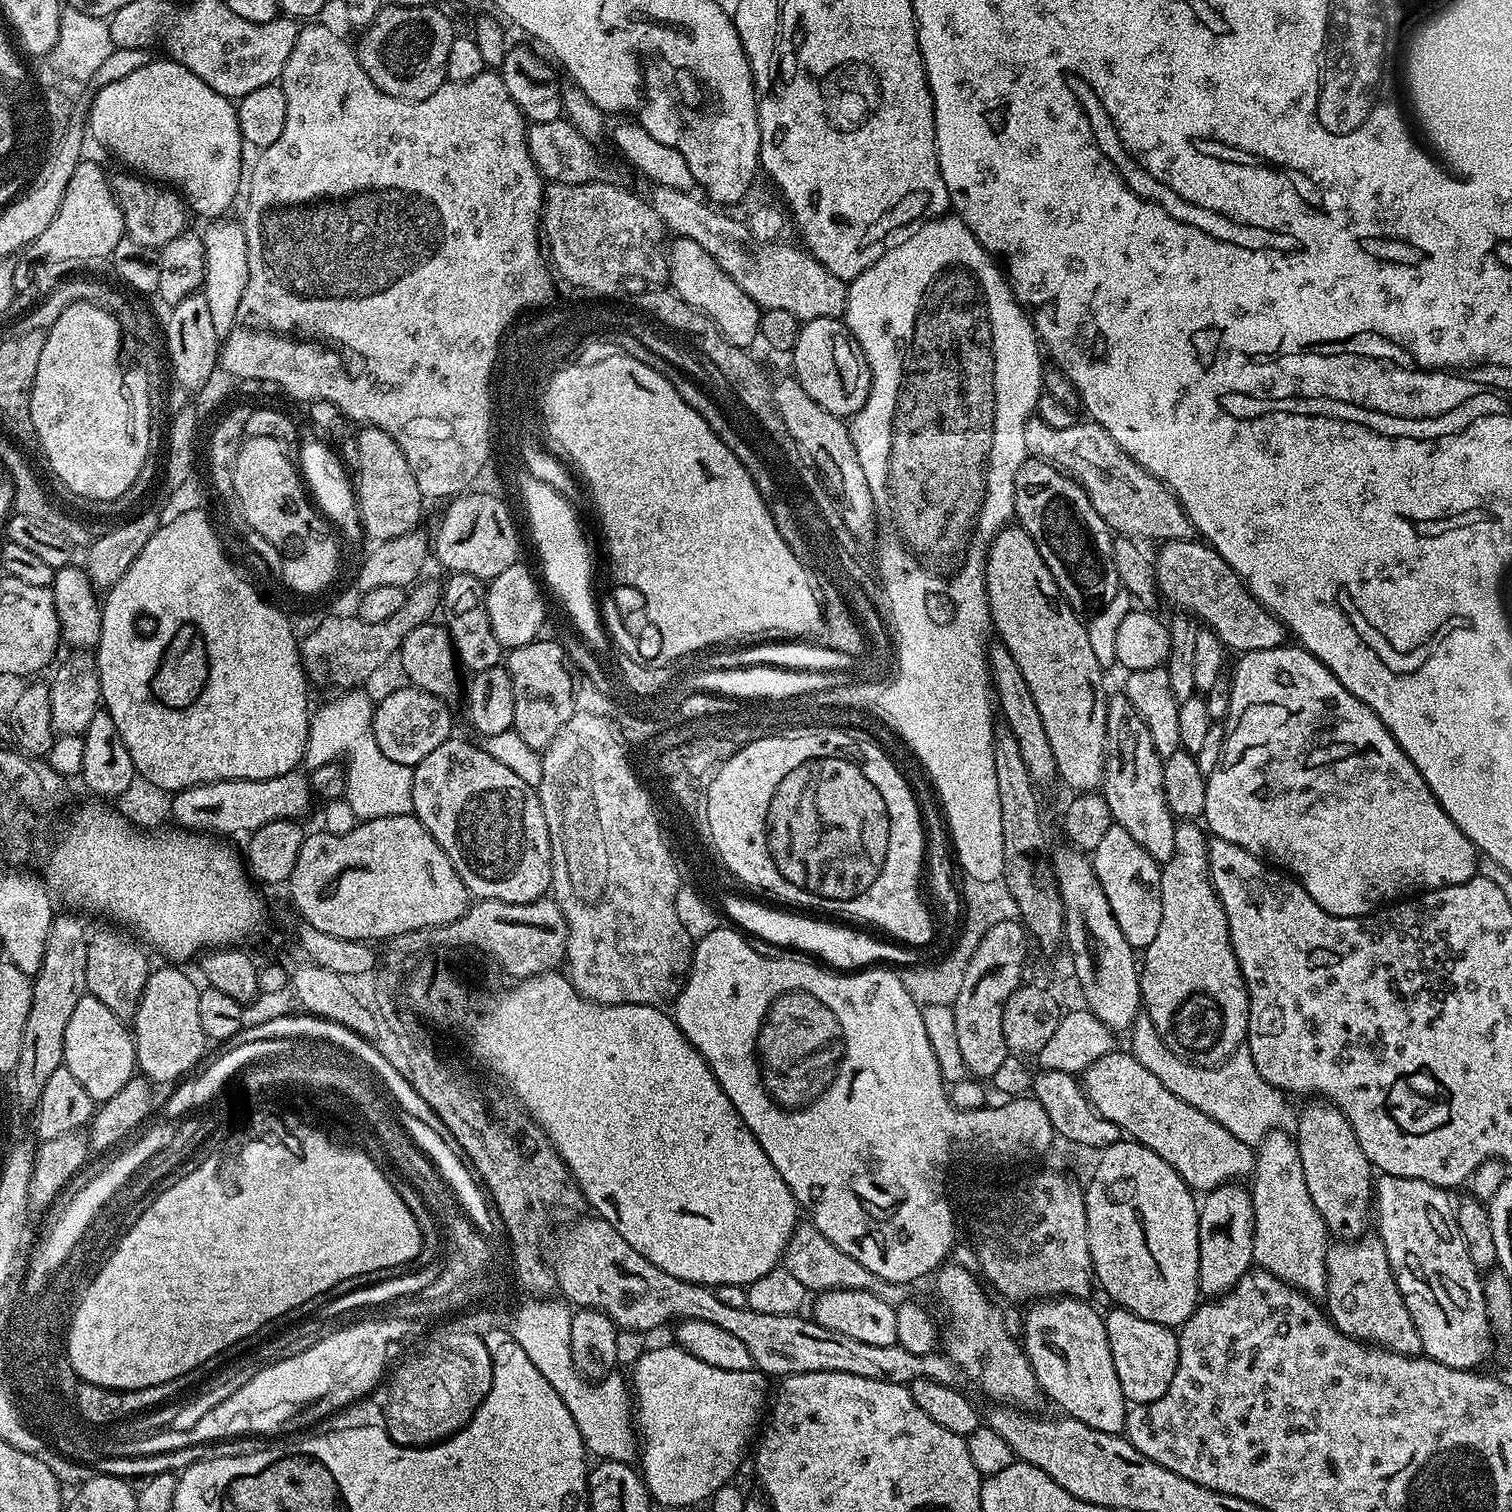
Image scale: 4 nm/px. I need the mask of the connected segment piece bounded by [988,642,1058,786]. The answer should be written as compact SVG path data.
M999 642L988 645L988 670L992 674L992 686L995 699L998 701L998 712L1002 715L1003 723L1008 724L1017 739L1022 761L1029 771L1029 778L1036 786L1057 783L1054 750L1050 750L1050 738L1046 738L1046 726L1042 726L1042 718L1038 715L1038 706L1034 706L1034 698L1030 694L1030 686L1026 686L1026 678L1022 678L1022 670L1018 670L1018 662Z

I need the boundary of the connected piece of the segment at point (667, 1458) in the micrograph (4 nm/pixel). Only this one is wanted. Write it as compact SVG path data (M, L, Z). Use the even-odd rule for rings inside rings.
M671 1347L652 1348L642 1353L630 1375L630 1388L634 1393L634 1424L642 1437L638 1468L648 1487L648 1495L659 1507L661 1504L664 1508L692 1508L703 1500L704 1503L711 1501L716 1491L729 1483L732 1475L739 1470L752 1435L754 1440L761 1427L760 1407L764 1404L764 1391L769 1381L759 1370L718 1370L718 1366L710 1366L702 1362L702 1358L694 1358L694 1354L684 1348Z

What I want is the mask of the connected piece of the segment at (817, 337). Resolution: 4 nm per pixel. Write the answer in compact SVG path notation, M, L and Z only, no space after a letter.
M831 316L803 321L790 360L797 382L823 410L841 418L852 418L866 406L872 371L843 319Z

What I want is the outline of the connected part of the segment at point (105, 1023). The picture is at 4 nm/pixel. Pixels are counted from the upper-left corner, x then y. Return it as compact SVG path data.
M85 995L74 1007L70 1022L66 1023L63 1067L78 1078L82 1090L90 1094L93 1102L114 1098L114 1094L118 1094L137 1071L136 1042L129 1025L110 1014L98 998Z

